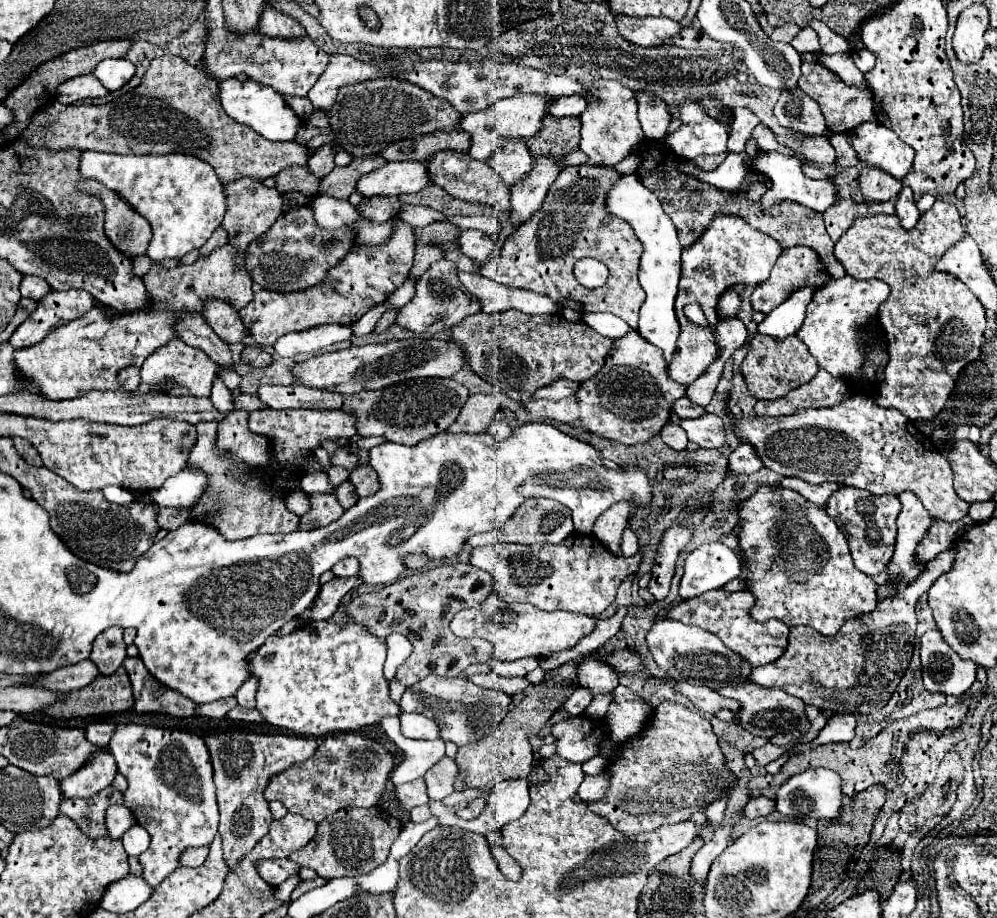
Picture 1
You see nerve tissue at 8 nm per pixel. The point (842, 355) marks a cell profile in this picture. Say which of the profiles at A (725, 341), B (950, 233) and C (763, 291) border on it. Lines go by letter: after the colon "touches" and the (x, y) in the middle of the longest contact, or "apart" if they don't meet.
A: apart
B: touches (882, 302)
C: touches (823, 284)

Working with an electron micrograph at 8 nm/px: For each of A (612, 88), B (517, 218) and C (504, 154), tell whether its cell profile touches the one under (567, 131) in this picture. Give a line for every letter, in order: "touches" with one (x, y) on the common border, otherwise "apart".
A: touches (579, 132)
B: touches (555, 156)
C: touches (528, 148)

